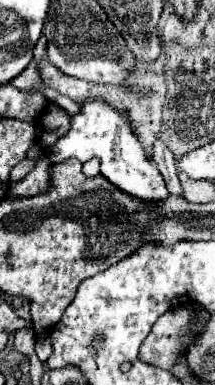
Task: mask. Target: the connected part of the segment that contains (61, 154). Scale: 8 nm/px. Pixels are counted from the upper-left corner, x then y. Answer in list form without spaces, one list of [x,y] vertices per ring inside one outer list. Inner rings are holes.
[[[103,100],[87,102],[81,106],[81,112],[77,112],[71,120],[71,128],[69,128],[67,136],[63,136],[53,146],[53,154],[49,158],[53,162],[61,162],[69,156],[75,156],[81,162],[87,162],[91,158],[99,158],[101,160],[101,174],[111,184],[115,184],[123,192],[129,192],[135,198],[161,202],[163,198],[169,196],[157,166],[151,160],[147,160],[141,142],[131,132],[127,114],[109,108]]]

